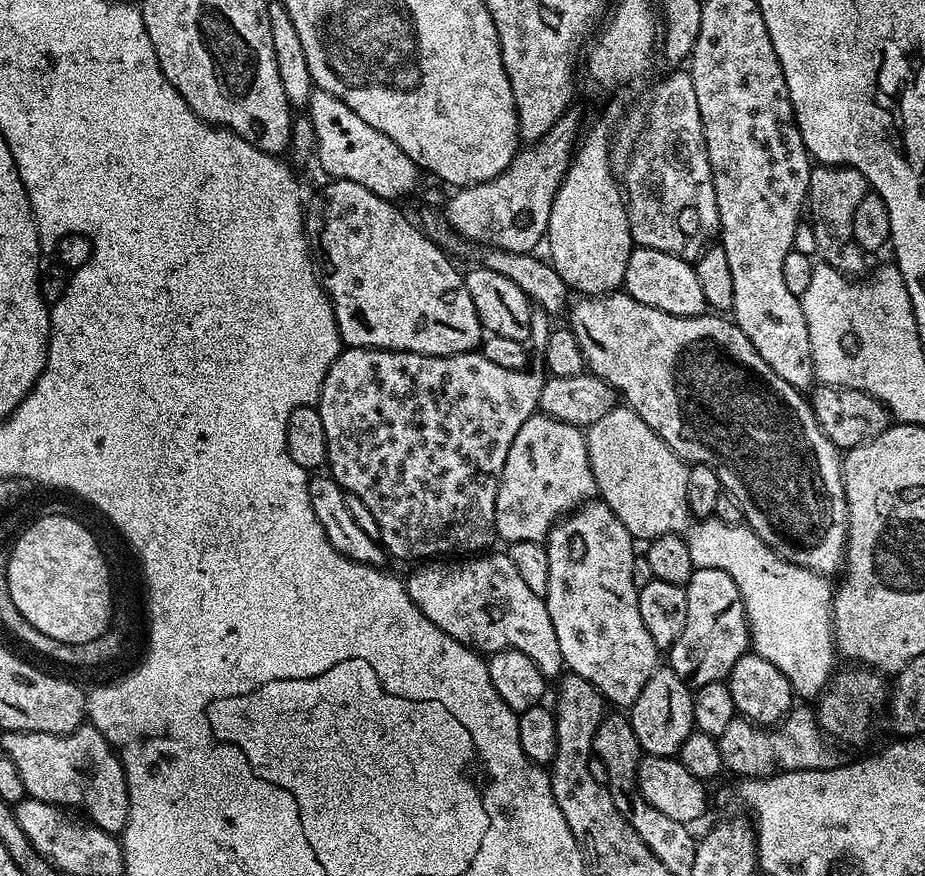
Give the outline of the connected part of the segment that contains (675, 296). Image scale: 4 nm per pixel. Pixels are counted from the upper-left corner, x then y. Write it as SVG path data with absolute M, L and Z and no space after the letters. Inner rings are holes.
M649 246L633 247L628 255L624 270L623 291L646 306L654 306L666 314L675 316L703 316L706 305L702 298L702 288L698 286L695 267L684 261L683 255L675 251L663 252Z

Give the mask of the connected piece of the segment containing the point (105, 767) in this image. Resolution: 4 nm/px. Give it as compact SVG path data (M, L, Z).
M81 726L75 732L68 733L67 736L59 736L58 734L50 734L49 732L11 732L5 731L3 755L8 756L14 762L14 766L18 766L18 774L22 774L22 782L24 783L24 791L33 801L41 800L47 804L63 806L65 809L81 808L85 812L83 815L87 817L96 827L101 828L103 832L111 832L113 834L123 833L126 822L128 821L128 784L124 780L124 767L120 765L120 757L116 755L111 744L108 743L102 733L91 726Z

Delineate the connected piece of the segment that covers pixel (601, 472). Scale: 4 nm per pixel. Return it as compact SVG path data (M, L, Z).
M617 406L607 412L598 422L587 429L588 462L592 466L592 476L596 480L599 499L607 504L613 514L626 526L626 530L637 541L647 542L656 536L666 534L664 528L680 528L684 524L684 505L687 500L687 478L689 465L677 456L660 435L631 408Z

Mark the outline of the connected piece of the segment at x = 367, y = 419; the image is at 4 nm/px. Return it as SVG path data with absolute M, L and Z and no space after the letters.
M345 347L326 374L318 401L322 428L325 430L326 464L332 467L330 475L345 493L357 496L365 504L380 531L379 543L386 552L388 547L390 555L400 560L420 562L425 558L444 558L449 554L483 553L489 547L487 544L497 539L496 488L500 484L510 442L514 442L514 434L518 434L522 422L537 411L541 383L541 377L536 377L532 370L506 370L476 350L460 352L456 356L423 356L417 352L394 352L386 348Z

